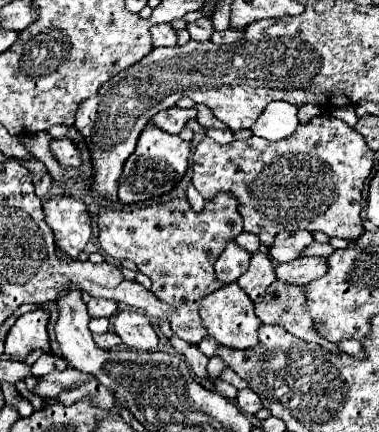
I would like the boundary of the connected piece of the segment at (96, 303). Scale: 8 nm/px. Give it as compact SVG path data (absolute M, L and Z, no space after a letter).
M91 298L87 302L87 310L91 318L111 318L117 312L117 302L111 302L105 298Z

